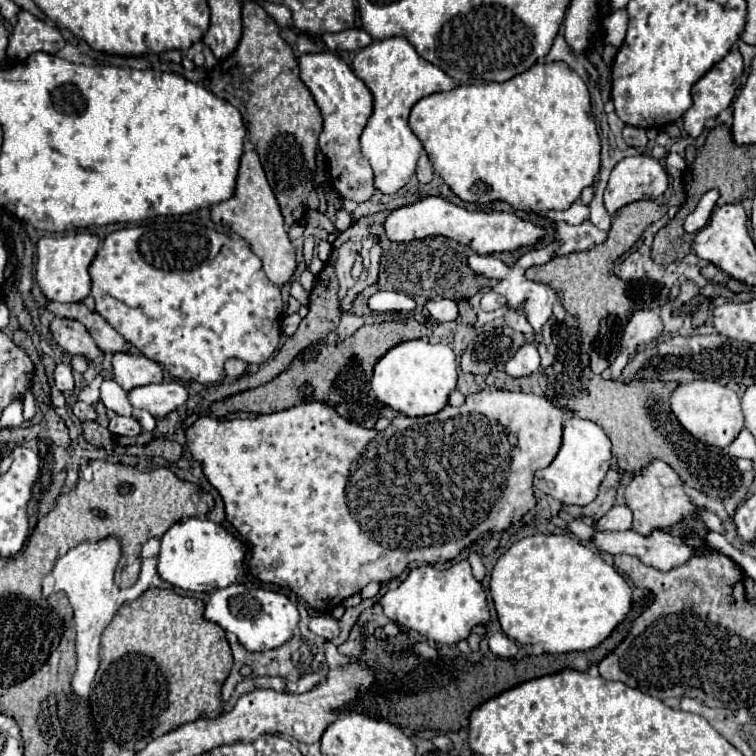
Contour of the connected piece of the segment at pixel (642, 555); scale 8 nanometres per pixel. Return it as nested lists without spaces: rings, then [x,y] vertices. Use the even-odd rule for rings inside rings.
[[[632,529],[624,531],[624,533],[614,533],[614,531],[596,531],[594,537],[594,545],[602,551],[602,553],[610,553],[610,555],[618,555],[618,553],[626,553],[626,555],[634,555],[638,557],[642,563],[656,567],[658,571],[670,571],[674,567],[684,565],[692,555],[702,555],[706,551],[710,551],[708,547],[690,547],[686,545],[686,541],[682,537],[674,537],[670,533],[664,531],[652,531],[650,535],[638,535]]]

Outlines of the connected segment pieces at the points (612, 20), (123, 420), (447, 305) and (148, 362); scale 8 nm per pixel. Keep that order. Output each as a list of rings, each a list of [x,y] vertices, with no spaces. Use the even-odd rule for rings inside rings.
[[[618,9],[604,19],[604,31],[606,31],[606,43],[612,47],[620,47],[628,29],[628,15],[626,9]]]
[[[114,415],[110,419],[110,427],[108,427],[114,435],[122,435],[122,437],[138,437],[140,435],[140,425],[136,419],[132,417],[120,417],[120,415]]]
[[[432,299],[426,303],[426,309],[436,321],[454,321],[458,317],[458,305],[452,299]]]
[[[138,351],[114,353],[112,367],[114,367],[114,381],[126,391],[140,385],[162,381],[162,367]]]

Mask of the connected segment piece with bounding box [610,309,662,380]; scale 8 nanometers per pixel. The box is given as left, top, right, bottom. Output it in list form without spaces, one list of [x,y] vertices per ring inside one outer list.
[[[640,309],[634,311],[628,325],[624,327],[622,335],[622,351],[611,364],[611,379],[619,380],[623,369],[628,364],[630,356],[636,353],[640,345],[652,343],[662,333],[662,321],[658,319],[658,313],[652,309]]]

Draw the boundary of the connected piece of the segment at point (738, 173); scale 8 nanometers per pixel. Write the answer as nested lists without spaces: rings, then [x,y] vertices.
[[[716,125],[708,137],[706,137],[706,143],[704,147],[700,149],[700,155],[694,159],[692,167],[690,167],[690,179],[686,183],[686,201],[680,205],[678,213],[674,215],[674,219],[656,233],[654,237],[654,243],[652,243],[652,259],[658,261],[658,263],[664,263],[666,261],[676,261],[678,259],[678,251],[672,247],[670,243],[670,237],[672,235],[678,235],[682,237],[684,235],[684,219],[690,211],[694,211],[694,207],[698,205],[700,197],[710,191],[710,189],[718,189],[720,191],[720,199],[718,199],[718,205],[726,205],[726,203],[742,203],[746,199],[746,193],[750,187],[750,147],[748,145],[736,145],[732,141],[732,133],[730,133],[730,127],[726,125]]]

